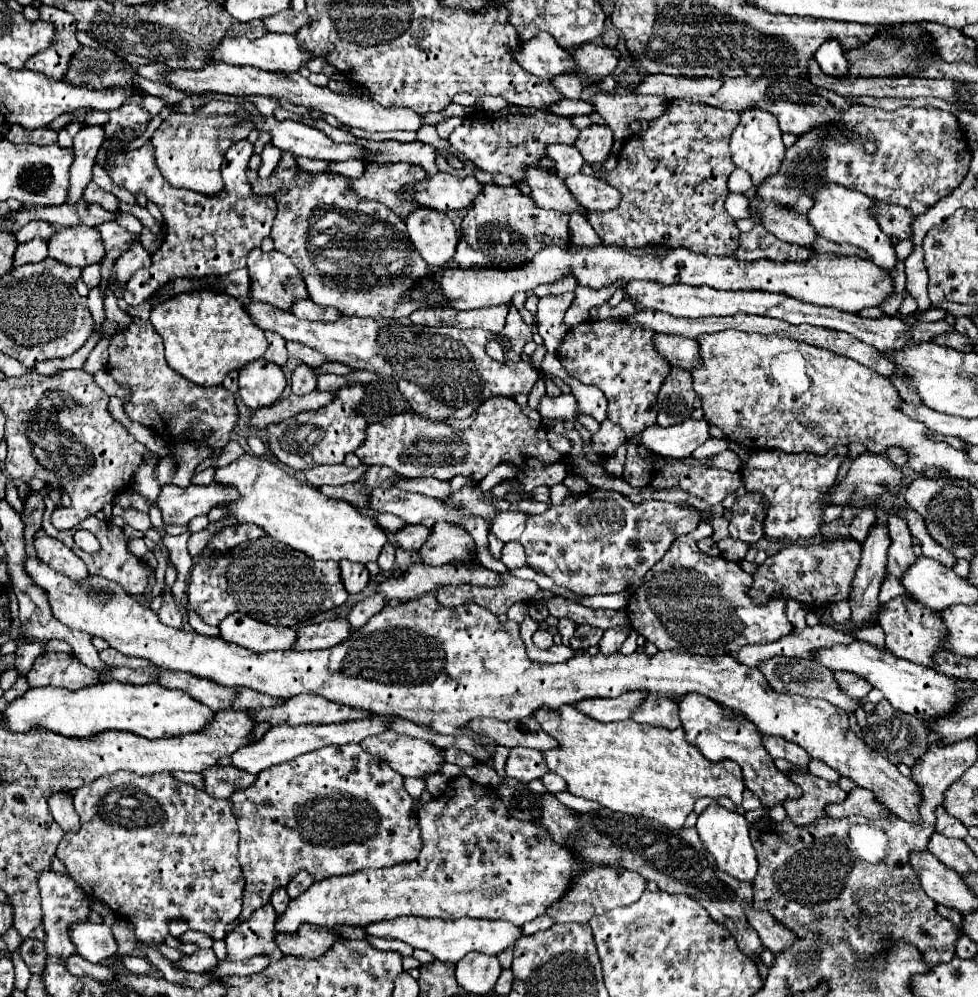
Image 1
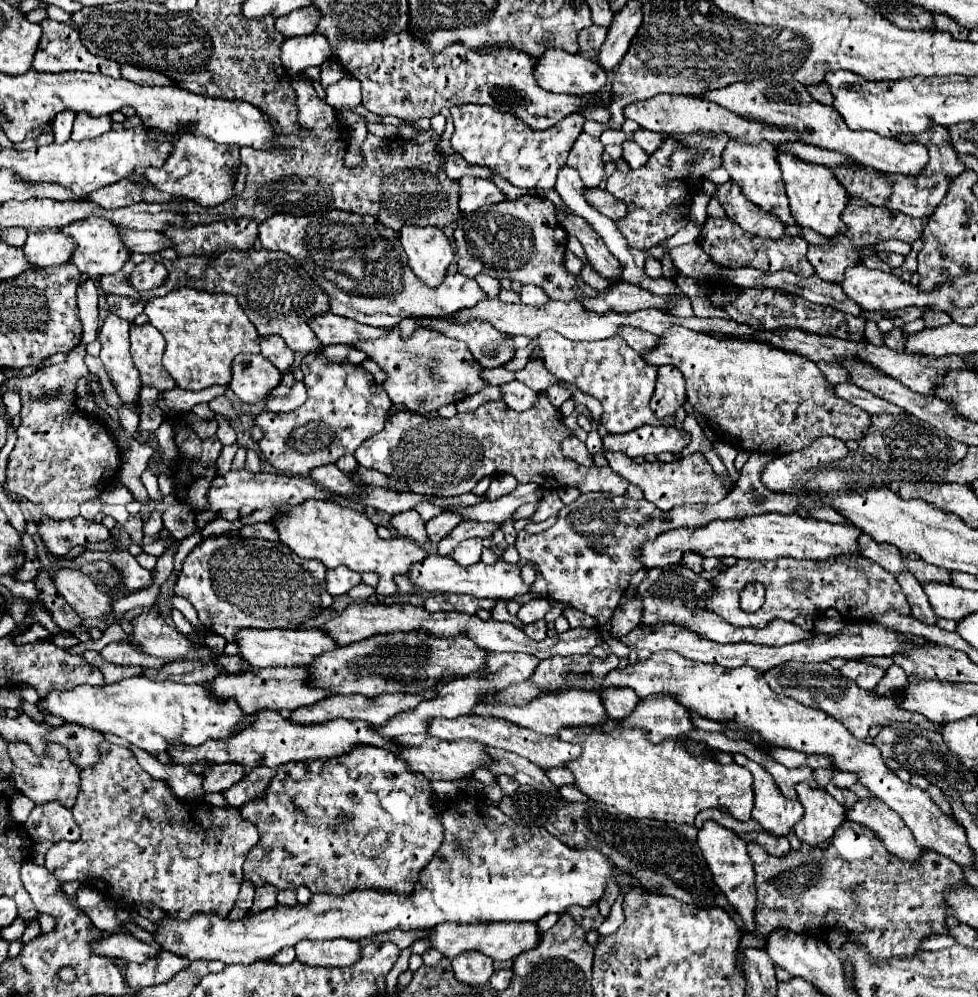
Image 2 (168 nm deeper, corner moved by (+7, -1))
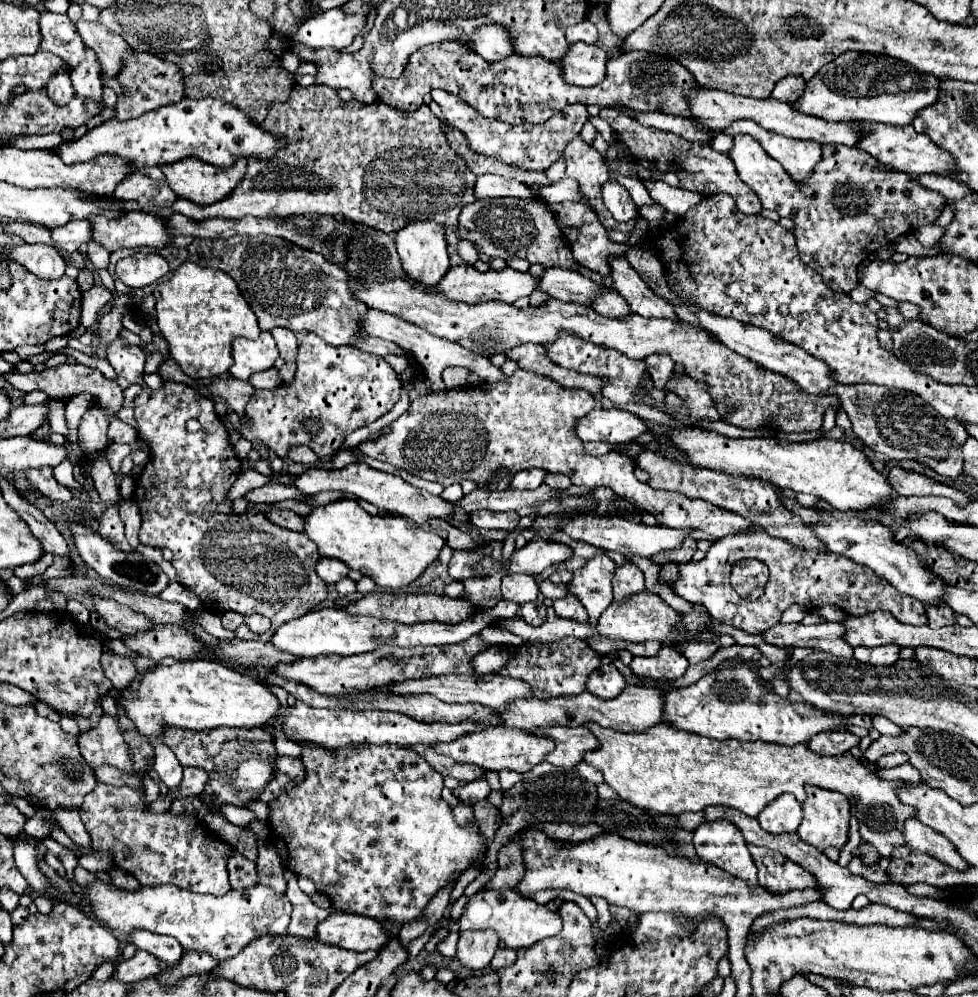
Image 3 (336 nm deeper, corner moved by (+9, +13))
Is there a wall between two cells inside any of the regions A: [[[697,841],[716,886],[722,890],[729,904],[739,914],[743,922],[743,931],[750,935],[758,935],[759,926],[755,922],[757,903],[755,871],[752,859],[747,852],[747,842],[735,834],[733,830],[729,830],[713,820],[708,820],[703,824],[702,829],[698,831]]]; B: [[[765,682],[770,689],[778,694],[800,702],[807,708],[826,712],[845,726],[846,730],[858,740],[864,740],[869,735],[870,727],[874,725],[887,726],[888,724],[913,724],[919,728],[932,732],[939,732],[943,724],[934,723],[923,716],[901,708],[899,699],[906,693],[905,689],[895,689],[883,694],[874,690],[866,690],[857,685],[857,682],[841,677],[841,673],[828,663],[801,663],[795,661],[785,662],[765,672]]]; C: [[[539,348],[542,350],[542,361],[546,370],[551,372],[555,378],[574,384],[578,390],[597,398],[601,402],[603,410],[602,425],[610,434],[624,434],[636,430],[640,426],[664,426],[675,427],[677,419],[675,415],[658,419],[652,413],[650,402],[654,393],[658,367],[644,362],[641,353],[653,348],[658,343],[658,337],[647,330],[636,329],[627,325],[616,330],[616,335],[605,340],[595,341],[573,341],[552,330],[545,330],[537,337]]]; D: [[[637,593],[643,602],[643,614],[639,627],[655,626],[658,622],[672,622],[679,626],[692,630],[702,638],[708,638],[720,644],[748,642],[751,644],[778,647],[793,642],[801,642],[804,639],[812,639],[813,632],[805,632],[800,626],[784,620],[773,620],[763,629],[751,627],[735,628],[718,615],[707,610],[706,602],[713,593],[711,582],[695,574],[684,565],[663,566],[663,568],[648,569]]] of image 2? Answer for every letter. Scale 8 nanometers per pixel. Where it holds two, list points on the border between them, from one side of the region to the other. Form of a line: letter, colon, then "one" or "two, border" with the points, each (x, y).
A: one
B: one
C: two, border (616, 335), (619, 335), (634, 350), (640, 353)
D: one

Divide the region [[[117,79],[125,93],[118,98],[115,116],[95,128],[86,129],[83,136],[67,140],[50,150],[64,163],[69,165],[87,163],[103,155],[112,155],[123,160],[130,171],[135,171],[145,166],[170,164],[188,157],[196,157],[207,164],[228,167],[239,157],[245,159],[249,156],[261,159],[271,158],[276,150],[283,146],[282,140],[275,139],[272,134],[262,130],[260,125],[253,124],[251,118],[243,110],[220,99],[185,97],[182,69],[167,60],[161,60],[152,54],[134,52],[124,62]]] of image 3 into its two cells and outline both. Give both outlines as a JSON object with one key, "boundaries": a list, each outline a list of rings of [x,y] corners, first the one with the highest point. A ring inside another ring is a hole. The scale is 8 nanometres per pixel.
{"boundaries":[[[[134,52],[124,62],[123,68],[117,79],[124,88],[125,93],[118,98],[115,107],[115,117],[118,120],[129,120],[142,113],[155,110],[162,105],[178,103],[184,99],[183,72],[178,65],[167,60],[161,60],[152,54]]],[[[184,97],[178,103],[162,105],[142,116],[129,120],[117,117],[102,122],[83,136],[63,142],[51,149],[64,163],[73,165],[87,163],[103,155],[123,160],[130,171],[145,166],[174,163],[188,157],[196,157],[207,164],[228,167],[239,157],[256,156],[267,159],[283,146],[283,141],[253,124],[243,110],[215,98],[191,99]]]]}

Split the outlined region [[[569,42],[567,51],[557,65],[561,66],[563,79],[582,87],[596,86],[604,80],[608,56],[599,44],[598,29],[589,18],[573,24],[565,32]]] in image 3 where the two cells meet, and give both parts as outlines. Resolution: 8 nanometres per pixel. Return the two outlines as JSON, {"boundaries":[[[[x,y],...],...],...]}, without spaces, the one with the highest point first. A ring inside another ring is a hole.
{"boundaries":[[[[584,18],[579,24],[573,24],[565,32],[566,40],[569,44],[582,41],[587,44],[599,44],[598,29],[589,18]]],[[[576,41],[567,45],[567,51],[557,65],[561,66],[563,79],[569,84],[590,87],[604,80],[608,60],[601,44]]]]}

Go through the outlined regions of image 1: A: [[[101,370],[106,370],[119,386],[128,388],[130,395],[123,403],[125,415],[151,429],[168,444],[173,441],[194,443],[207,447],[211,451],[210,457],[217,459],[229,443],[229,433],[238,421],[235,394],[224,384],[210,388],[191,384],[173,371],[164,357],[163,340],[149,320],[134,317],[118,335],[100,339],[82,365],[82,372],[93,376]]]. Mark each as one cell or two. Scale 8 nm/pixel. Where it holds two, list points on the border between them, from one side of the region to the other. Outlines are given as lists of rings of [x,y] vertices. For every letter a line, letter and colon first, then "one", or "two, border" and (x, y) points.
A: two, border (110, 338), (107, 345), (108, 358), (105, 365), (106, 369)

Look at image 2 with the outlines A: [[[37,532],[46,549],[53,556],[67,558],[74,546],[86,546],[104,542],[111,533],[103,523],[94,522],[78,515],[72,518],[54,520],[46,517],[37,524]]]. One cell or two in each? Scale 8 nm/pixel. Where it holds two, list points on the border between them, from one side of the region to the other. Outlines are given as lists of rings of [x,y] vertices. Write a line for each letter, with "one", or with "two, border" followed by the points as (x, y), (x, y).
A: one

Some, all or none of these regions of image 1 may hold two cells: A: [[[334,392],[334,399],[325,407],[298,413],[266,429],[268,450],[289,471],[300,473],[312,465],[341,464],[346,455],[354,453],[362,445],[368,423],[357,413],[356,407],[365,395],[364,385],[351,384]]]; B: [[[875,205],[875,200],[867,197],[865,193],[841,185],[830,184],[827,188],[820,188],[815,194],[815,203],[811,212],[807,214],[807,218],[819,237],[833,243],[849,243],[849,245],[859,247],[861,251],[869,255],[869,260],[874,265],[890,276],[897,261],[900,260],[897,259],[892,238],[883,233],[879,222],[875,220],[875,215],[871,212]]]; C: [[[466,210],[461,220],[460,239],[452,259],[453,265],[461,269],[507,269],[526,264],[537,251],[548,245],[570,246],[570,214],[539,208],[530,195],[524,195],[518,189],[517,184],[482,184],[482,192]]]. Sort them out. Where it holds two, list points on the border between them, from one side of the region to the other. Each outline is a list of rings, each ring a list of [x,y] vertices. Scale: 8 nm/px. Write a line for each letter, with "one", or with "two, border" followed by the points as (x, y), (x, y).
A: one
B: one
C: one

